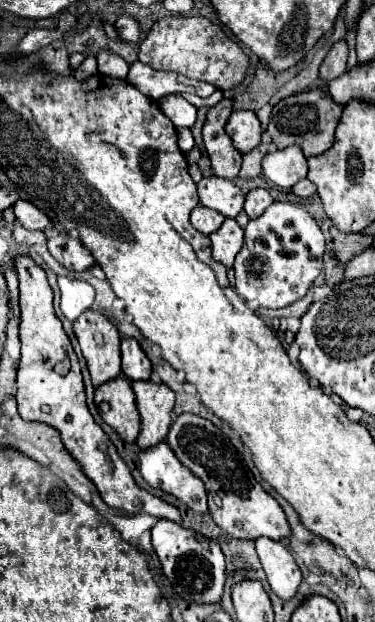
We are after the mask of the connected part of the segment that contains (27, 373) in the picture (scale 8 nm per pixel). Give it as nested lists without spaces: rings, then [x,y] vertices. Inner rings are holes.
[[[23,256],[17,260],[17,274],[21,282],[21,360],[17,366],[17,408],[25,420],[37,420],[45,424],[53,424],[61,432],[61,440],[71,456],[81,464],[83,472],[97,486],[103,502],[115,510],[123,510],[125,514],[149,514],[153,518],[165,518],[173,522],[181,522],[179,510],[161,498],[141,490],[127,464],[117,454],[113,442],[101,430],[99,424],[93,422],[93,416],[85,402],[85,386],[81,378],[79,364],[73,362],[65,376],[55,372],[55,366],[67,358],[63,344],[71,344],[59,318],[53,310],[53,290],[45,278],[43,268],[39,268],[31,258]]]

